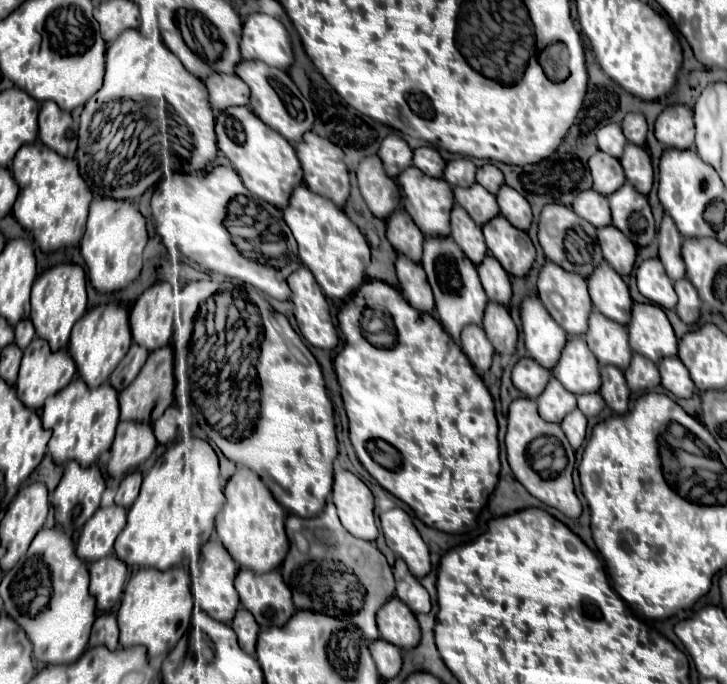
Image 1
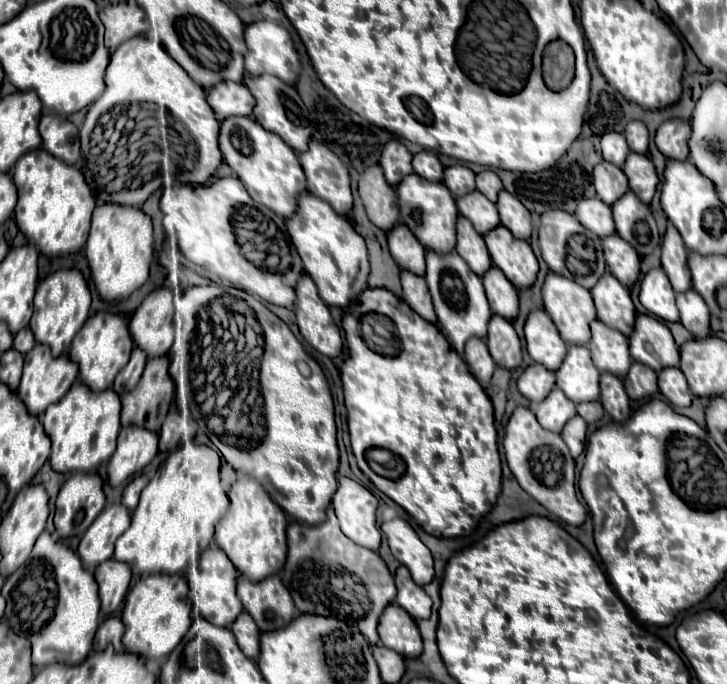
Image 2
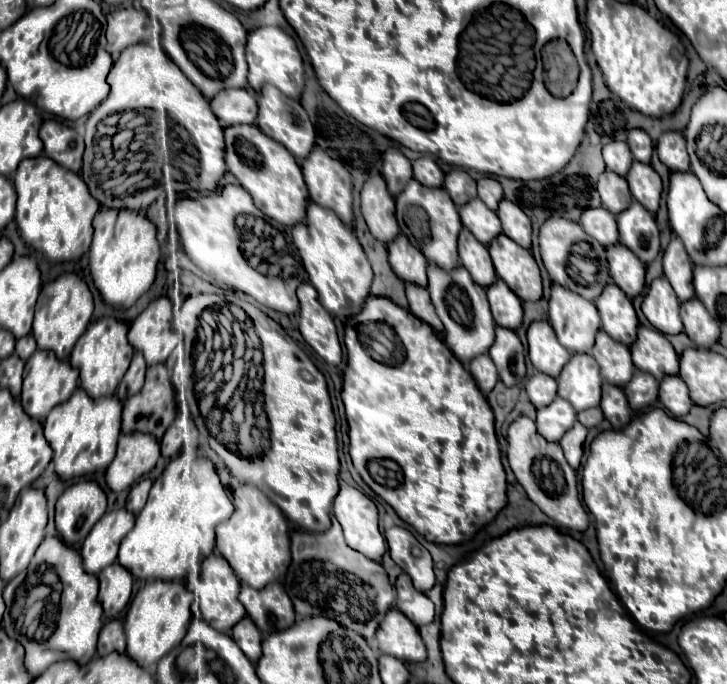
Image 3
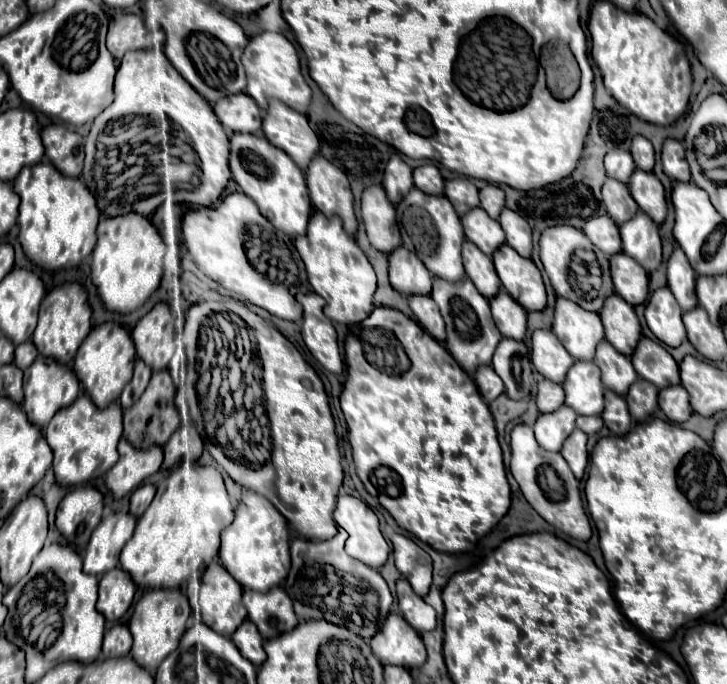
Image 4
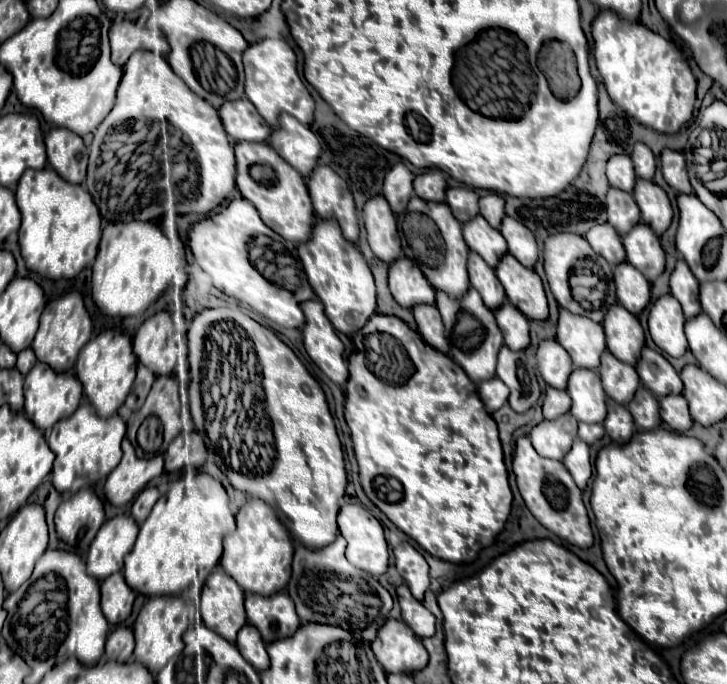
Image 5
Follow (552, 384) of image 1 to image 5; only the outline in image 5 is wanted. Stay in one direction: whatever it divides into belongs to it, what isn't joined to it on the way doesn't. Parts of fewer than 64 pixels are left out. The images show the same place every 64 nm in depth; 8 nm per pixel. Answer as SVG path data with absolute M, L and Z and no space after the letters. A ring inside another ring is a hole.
M566 412L554 420L542 420L530 432L532 444L540 456L562 460L568 452L572 440L578 436L578 420Z

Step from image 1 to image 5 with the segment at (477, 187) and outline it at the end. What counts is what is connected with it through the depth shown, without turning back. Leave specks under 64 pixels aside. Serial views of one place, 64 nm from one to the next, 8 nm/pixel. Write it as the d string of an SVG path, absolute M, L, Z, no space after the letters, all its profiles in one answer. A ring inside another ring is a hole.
M482 214L462 224L464 240L470 250L478 252L492 268L496 268L498 260L506 254L506 240L500 230L492 228Z

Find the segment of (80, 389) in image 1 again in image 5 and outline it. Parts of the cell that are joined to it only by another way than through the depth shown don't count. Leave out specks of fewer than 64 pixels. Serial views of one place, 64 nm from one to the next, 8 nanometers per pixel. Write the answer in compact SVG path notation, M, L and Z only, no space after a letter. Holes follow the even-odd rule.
M82 402L76 412L64 420L58 420L48 436L48 446L56 454L54 468L52 468L52 484L58 492L76 492L80 490L86 480L94 480L94 476L106 478L112 468L120 462L120 442L126 434L126 424L118 414L102 418L94 414L92 406L88 402Z

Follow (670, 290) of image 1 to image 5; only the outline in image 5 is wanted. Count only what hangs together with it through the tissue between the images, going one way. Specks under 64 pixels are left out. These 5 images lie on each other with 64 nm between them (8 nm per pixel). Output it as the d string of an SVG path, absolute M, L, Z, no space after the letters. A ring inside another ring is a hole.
M672 294L660 296L658 300L652 302L648 314L648 330L662 352L670 356L684 354L684 350L688 348L684 322L686 322L684 312Z

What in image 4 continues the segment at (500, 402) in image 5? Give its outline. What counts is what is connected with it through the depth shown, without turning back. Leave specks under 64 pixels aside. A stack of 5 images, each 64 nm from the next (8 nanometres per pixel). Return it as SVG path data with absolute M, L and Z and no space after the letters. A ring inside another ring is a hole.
M488 364L478 366L478 368L476 368L476 372L472 374L472 378L474 378L476 386L480 388L478 392L482 394L482 398L484 398L486 402L494 400L498 394L502 394L502 392L504 392L504 384L502 384L500 376L498 376L498 374L494 372L494 368L492 368L492 366L488 366Z

